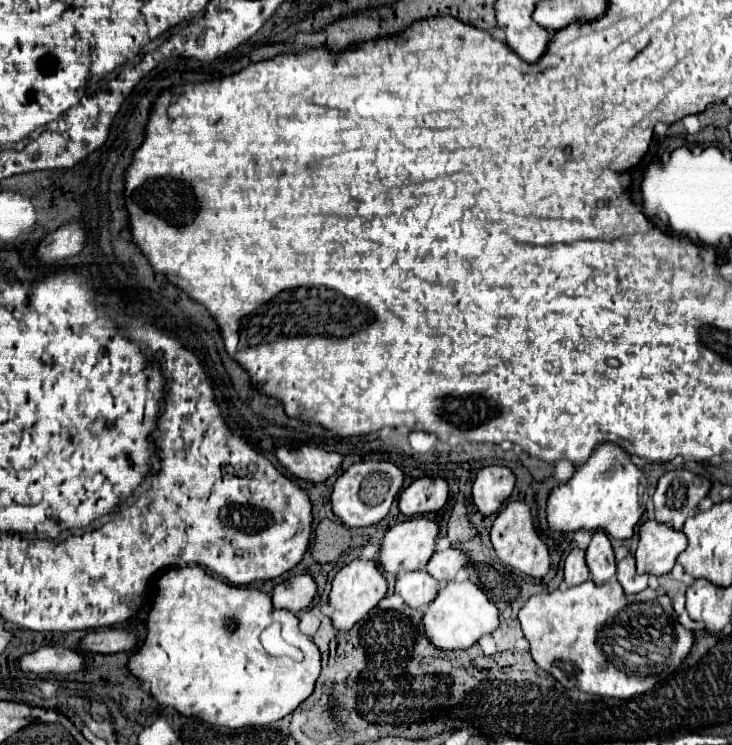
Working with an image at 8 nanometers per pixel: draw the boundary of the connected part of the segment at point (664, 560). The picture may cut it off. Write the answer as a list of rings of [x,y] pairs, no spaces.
[[[646,520],[640,526],[640,540],[636,548],[636,568],[640,574],[662,576],[672,570],[680,552],[686,550],[686,536],[674,530],[672,524]]]

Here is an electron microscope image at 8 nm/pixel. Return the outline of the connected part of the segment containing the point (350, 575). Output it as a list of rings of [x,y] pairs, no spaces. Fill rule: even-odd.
[[[362,558],[352,560],[336,574],[332,582],[332,592],[330,592],[330,606],[334,608],[332,624],[338,630],[350,630],[356,622],[366,618],[372,608],[378,606],[378,602],[386,596],[386,592],[388,592],[388,582],[374,560],[362,560]]]

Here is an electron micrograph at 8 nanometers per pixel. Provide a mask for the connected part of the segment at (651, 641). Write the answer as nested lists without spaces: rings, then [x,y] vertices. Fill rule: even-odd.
[[[588,580],[568,590],[536,594],[522,606],[518,616],[524,636],[530,642],[534,662],[550,672],[562,686],[578,688],[596,696],[630,698],[648,692],[660,678],[664,678],[664,674],[672,674],[672,670],[684,662],[694,642],[694,632],[678,622],[678,614],[666,594],[646,588],[636,596],[626,596],[618,580],[606,584],[594,584]]]

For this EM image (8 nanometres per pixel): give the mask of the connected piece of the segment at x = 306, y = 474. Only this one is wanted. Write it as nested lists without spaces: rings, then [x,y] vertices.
[[[282,446],[278,448],[276,458],[294,476],[310,482],[326,482],[342,462],[342,454],[328,452],[316,446],[300,446],[300,448]]]

